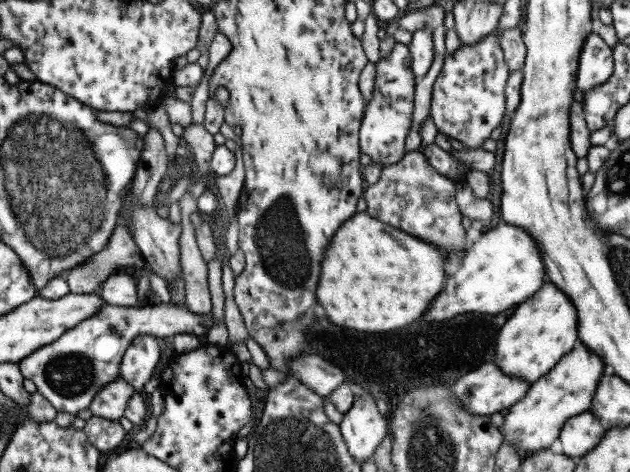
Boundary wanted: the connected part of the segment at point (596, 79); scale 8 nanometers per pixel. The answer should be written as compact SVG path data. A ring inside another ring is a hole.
M588 33L578 57L576 88L583 92L601 85L612 74L612 48L597 35Z

